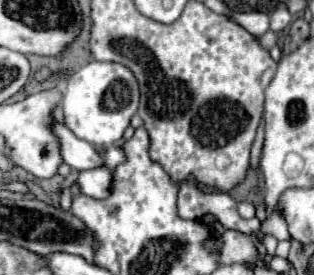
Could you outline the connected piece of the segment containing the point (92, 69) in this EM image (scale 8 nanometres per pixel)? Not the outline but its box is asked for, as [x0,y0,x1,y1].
[64,62,138,146]

